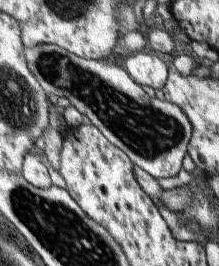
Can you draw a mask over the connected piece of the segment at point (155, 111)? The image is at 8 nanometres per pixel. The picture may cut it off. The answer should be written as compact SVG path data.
M43 44L32 48L24 47L24 54L28 68L47 95L54 93L57 97L69 99L70 105L78 109L83 115L87 115L91 123L99 128L99 131L114 146L126 153L135 166L140 167L155 179L175 177L181 171L182 161L188 154L188 145L195 130L193 130L192 123L186 113L183 113L180 107L167 100L149 97L143 87L133 80L125 69L113 65L113 63L88 60L69 53L55 44Z

